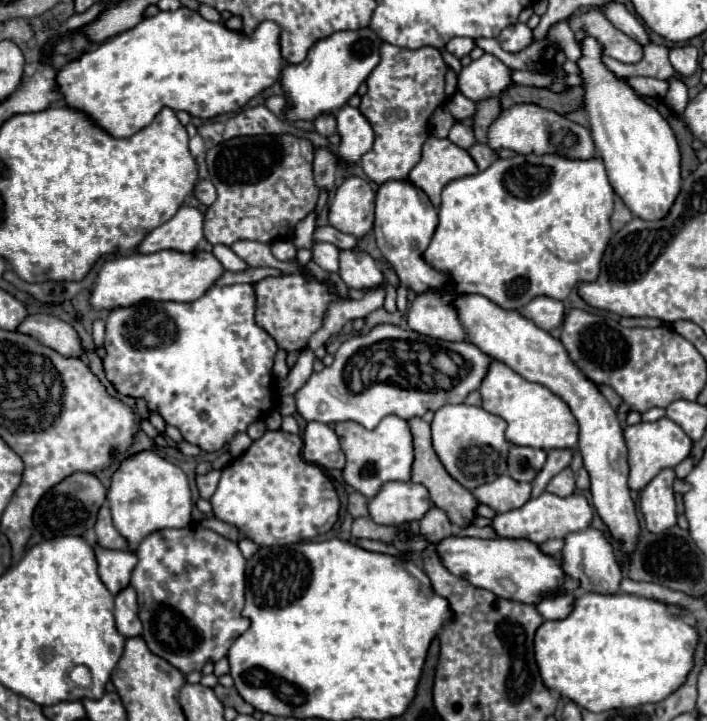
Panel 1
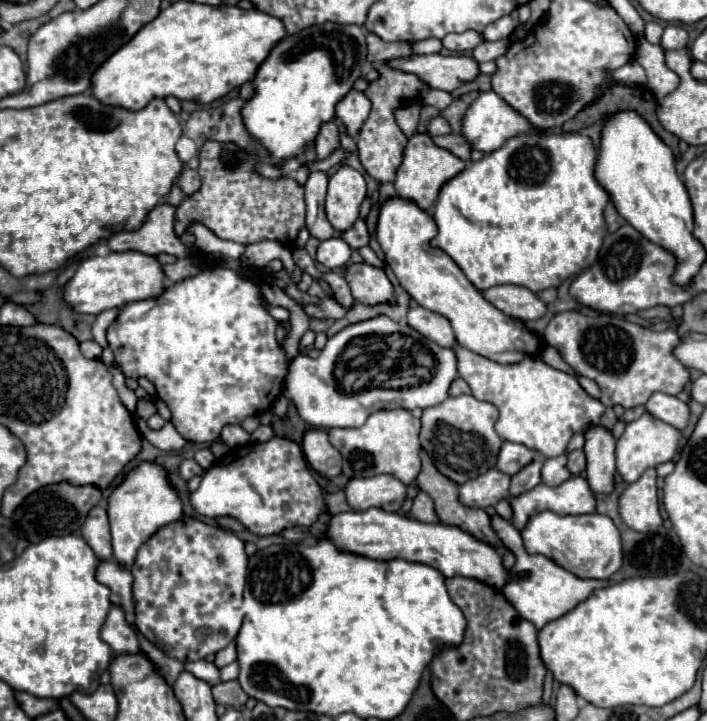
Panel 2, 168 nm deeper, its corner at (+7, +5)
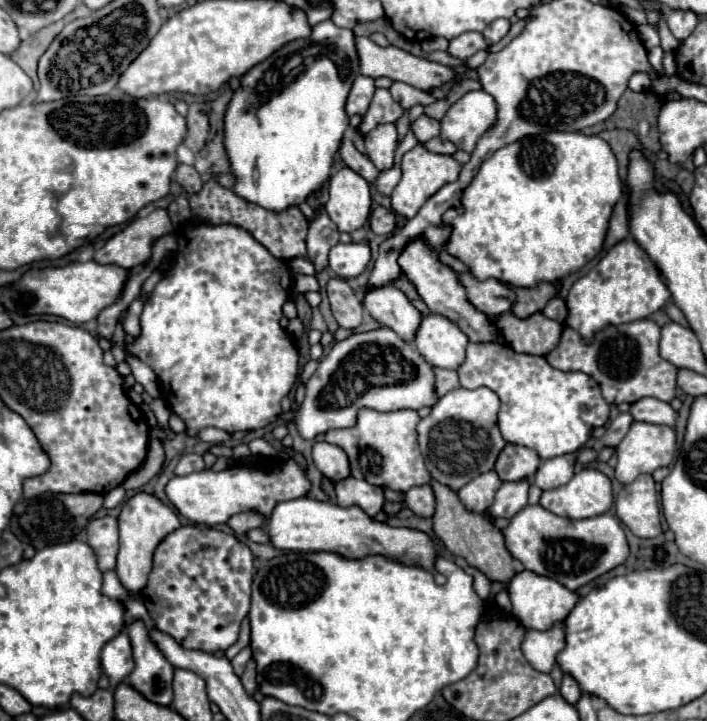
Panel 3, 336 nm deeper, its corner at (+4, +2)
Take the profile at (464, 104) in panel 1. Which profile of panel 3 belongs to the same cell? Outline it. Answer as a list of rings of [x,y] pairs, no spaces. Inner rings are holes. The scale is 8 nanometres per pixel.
[[[393,82],[391,88],[389,88],[389,92],[391,92],[391,96],[393,96],[405,110],[409,110],[409,108],[413,108],[413,106],[417,106],[417,104],[429,106],[429,104],[435,102],[435,98],[433,98],[431,92],[425,92],[425,90],[419,90],[419,88],[411,88],[409,84],[403,84],[403,82]]]

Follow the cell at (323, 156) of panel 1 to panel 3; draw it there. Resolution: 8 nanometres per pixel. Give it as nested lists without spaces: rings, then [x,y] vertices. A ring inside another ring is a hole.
[[[317,208],[317,218],[309,222],[307,232],[307,256],[315,264],[315,270],[321,270],[327,266],[327,254],[329,248],[339,244],[339,230],[327,216],[325,208]]]

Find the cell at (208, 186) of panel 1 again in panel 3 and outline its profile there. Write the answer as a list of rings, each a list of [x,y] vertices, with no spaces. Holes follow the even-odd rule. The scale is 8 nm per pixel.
[[[179,164],[175,170],[175,182],[181,184],[187,194],[195,194],[203,186],[203,176],[193,166]]]

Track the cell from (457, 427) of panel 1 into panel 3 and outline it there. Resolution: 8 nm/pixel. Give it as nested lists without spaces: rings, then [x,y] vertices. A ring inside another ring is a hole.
[[[457,388],[455,392],[447,392],[439,398],[431,408],[431,414],[417,424],[419,448],[425,458],[425,466],[437,482],[459,490],[479,474],[493,470],[495,460],[505,446],[497,428],[497,412],[499,398],[489,388]]]

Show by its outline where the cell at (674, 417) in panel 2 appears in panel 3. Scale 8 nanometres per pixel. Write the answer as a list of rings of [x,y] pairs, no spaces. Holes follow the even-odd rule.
[[[641,398],[631,404],[631,416],[641,422],[651,422],[651,424],[665,424],[665,426],[675,426],[677,422],[677,412],[663,400],[657,398]]]

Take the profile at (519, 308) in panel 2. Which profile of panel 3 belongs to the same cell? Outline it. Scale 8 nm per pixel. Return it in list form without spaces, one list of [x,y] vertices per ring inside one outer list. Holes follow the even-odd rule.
[[[469,272],[459,274],[459,280],[465,286],[467,298],[471,300],[471,304],[475,308],[479,308],[481,312],[485,312],[489,318],[497,318],[497,316],[513,310],[513,304],[517,298],[515,290],[501,284],[499,280],[489,278],[489,280],[479,282]]]

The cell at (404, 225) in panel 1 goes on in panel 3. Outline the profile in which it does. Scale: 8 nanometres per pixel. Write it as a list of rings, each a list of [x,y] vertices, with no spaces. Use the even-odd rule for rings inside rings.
[[[415,238],[411,242],[405,244],[405,248],[399,254],[397,264],[401,266],[403,276],[415,286],[417,294],[421,296],[421,300],[427,304],[427,308],[439,316],[449,318],[451,322],[455,322],[469,338],[469,342],[497,342],[499,338],[503,338],[503,332],[495,326],[493,320],[489,320],[483,312],[479,312],[465,294],[463,284],[459,282],[459,274],[441,262],[439,252],[429,246],[423,238]]]

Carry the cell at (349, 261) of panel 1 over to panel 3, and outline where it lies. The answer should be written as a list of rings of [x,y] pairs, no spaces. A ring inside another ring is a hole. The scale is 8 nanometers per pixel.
[[[395,286],[365,288],[363,308],[381,324],[395,330],[403,340],[413,340],[421,314]]]

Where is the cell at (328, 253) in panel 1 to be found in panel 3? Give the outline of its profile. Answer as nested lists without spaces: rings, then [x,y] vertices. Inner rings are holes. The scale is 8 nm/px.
[[[365,242],[361,244],[337,244],[329,252],[329,268],[339,278],[355,278],[359,276],[369,262],[369,246]]]

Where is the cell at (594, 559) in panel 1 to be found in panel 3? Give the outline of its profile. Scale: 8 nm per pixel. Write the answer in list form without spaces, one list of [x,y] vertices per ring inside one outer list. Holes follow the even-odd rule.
[[[525,506],[517,512],[503,530],[507,550],[523,562],[527,570],[549,576],[569,590],[577,590],[597,576],[621,566],[629,556],[629,546],[621,524],[611,514],[601,514],[585,520],[567,520],[535,506]]]

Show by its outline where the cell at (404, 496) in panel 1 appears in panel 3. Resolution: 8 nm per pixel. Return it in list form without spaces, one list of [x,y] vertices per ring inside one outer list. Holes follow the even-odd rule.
[[[351,476],[335,484],[335,494],[339,506],[359,506],[369,516],[375,516],[385,506],[385,492],[381,486],[373,486]]]

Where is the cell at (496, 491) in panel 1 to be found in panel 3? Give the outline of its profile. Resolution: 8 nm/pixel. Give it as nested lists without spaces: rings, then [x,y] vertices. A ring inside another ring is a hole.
[[[491,470],[487,474],[479,474],[475,480],[471,480],[471,484],[465,484],[457,494],[467,510],[485,512],[493,504],[495,492],[501,484],[503,482],[499,480],[499,476],[495,476],[495,472]]]

